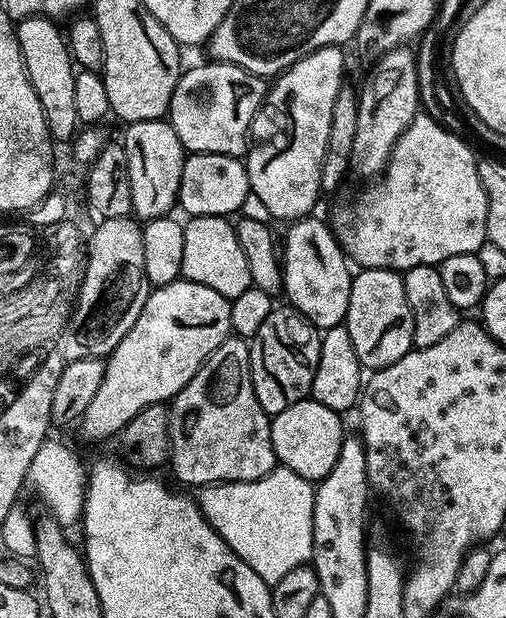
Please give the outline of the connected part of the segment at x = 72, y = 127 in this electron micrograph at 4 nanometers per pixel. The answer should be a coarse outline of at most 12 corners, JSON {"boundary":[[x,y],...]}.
{"boundary":[[49,17],[17,22],[32,91],[55,142],[79,132],[76,62]]}

